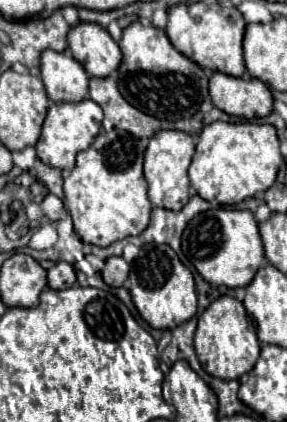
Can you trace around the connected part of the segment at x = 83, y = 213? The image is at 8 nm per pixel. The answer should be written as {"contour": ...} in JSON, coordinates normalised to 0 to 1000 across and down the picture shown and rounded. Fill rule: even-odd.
{"contour":[[[439,310],[341,320],[307,353],[272,363],[265,396],[223,424],[220,479],[251,509],[258,552],[279,571],[376,585],[453,557],[488,557],[516,538],[530,481],[516,472],[495,386],[495,344]]]}

